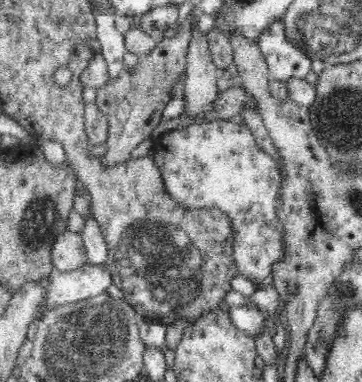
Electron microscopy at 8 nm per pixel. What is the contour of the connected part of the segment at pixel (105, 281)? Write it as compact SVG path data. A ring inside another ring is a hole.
M87 261L83 267L66 272L59 272L54 267L49 279L45 311L103 292L110 293L114 299L125 299L125 293L114 283L113 271L107 264L98 266Z

